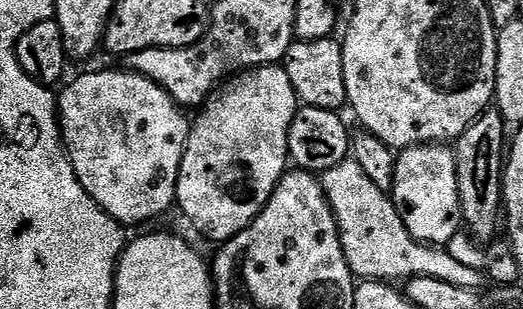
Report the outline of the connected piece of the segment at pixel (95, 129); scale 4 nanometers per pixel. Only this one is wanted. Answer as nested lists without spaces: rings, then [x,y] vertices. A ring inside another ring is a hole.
[[[91,72],[88,76],[77,77],[71,85],[69,84],[62,89],[62,91],[64,90],[63,96],[61,92],[57,100],[59,131],[63,134],[63,147],[67,150],[67,157],[71,159],[73,170],[77,174],[81,186],[85,186],[85,190],[93,198],[93,202],[97,202],[97,206],[101,206],[118,224],[124,226],[143,224],[146,220],[155,220],[162,212],[167,212],[173,208],[176,203],[175,191],[179,181],[181,162],[187,149],[187,139],[191,133],[192,121],[189,119],[188,113],[179,107],[179,103],[161,85],[156,84],[145,74],[137,76],[133,72]]]

